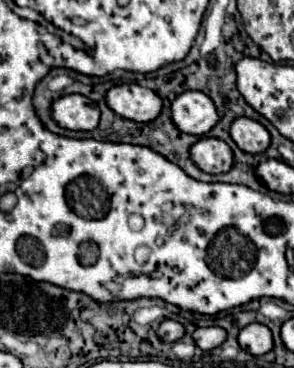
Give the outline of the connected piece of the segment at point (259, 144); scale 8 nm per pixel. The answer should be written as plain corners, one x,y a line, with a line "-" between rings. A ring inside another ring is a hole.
238,117
230,127
230,135
246,153
264,153
270,145
268,129
250,117

